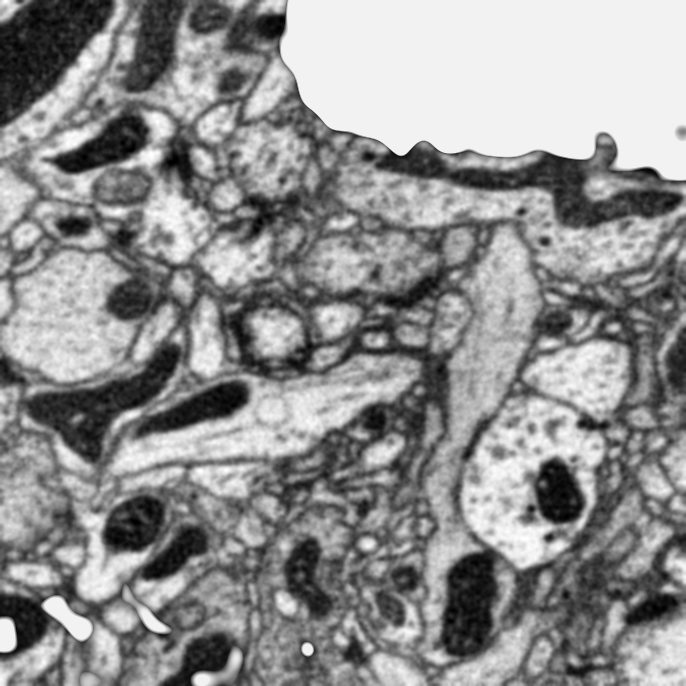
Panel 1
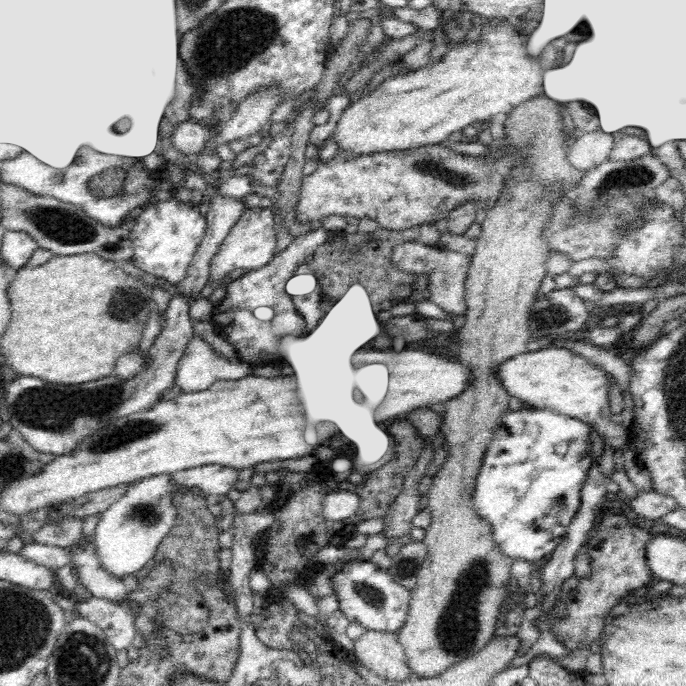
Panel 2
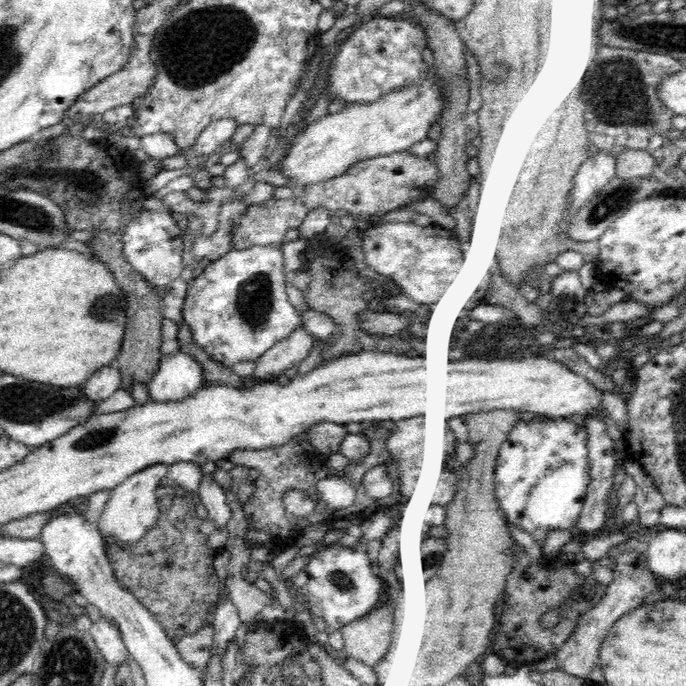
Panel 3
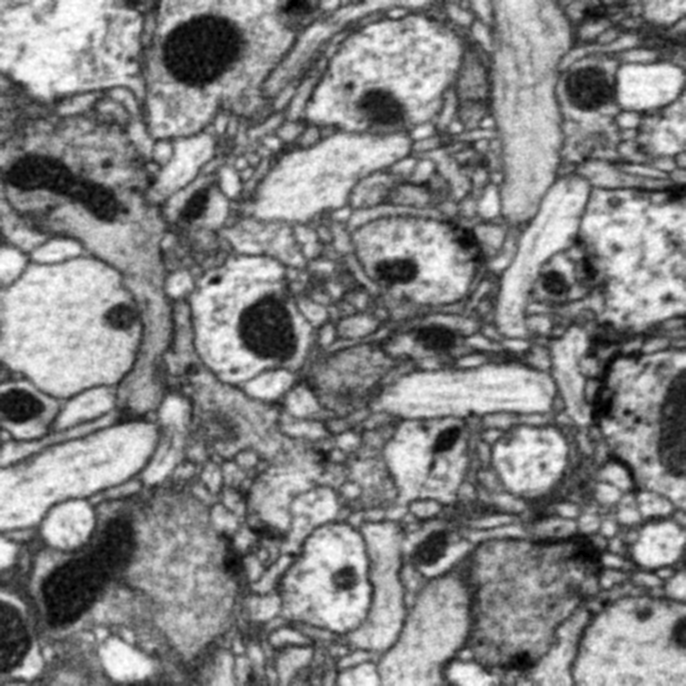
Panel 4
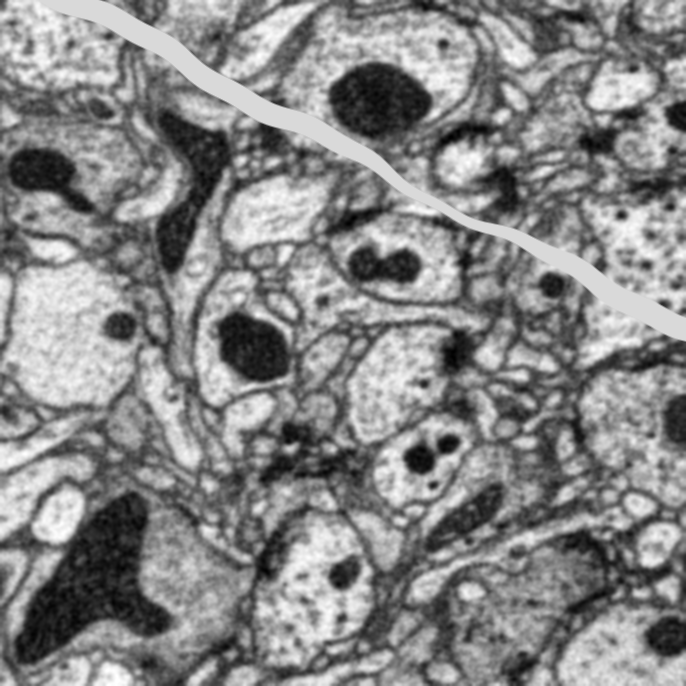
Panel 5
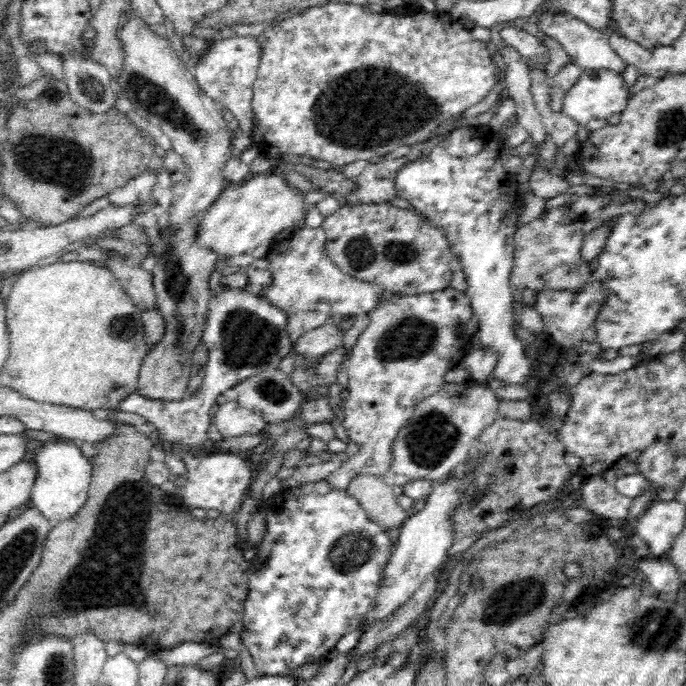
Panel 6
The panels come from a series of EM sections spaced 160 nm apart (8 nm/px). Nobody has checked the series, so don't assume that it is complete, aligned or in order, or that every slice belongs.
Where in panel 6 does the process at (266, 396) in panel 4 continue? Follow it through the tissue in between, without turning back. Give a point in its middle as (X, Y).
(232, 421)

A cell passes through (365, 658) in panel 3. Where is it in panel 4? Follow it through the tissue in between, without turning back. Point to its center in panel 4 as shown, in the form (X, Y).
(380, 632)

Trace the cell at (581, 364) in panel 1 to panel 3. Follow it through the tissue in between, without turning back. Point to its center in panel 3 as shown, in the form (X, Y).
(98, 455)

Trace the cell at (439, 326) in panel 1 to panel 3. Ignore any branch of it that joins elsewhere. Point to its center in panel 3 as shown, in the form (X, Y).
(425, 263)

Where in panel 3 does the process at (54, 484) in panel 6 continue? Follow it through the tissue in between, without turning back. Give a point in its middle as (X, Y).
(75, 547)

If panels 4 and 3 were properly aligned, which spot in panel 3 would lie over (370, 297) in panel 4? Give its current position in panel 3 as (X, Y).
(357, 294)

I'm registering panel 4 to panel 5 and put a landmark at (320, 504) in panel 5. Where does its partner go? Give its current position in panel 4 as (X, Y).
(325, 493)

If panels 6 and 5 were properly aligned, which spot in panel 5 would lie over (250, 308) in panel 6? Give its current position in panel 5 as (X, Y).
(244, 319)

